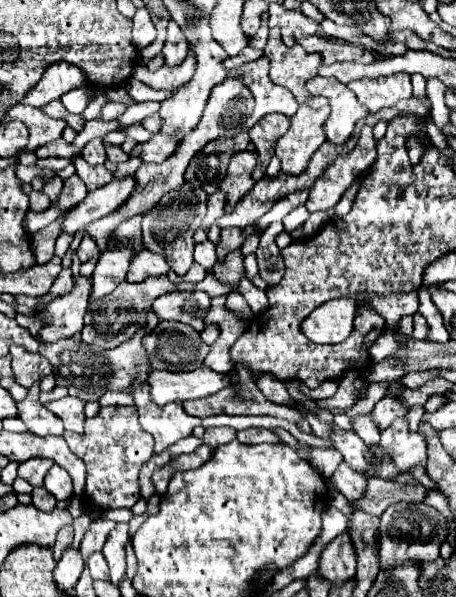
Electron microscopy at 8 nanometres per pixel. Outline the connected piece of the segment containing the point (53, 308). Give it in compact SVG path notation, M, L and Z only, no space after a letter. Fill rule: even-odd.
M74 257L72 271L76 279L74 291L64 297L58 297L58 301L52 301L48 305L46 313L37 315L43 319L50 319L50 325L40 329L40 337L46 343L54 343L64 337L74 337L84 327L84 315L88 311L88 301L90 301L90 279L80 275L78 257Z

